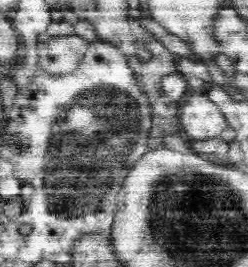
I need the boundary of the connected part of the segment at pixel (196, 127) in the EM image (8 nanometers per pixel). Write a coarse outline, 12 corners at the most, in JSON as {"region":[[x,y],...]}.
{"region":[[203,94],[180,106],[181,129],[194,140],[220,136],[229,125]]}

